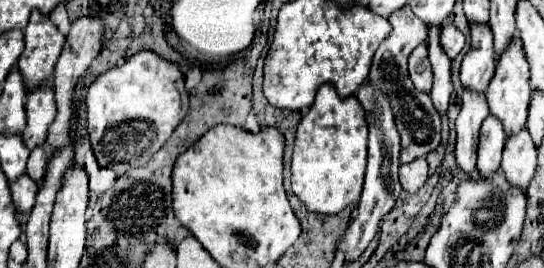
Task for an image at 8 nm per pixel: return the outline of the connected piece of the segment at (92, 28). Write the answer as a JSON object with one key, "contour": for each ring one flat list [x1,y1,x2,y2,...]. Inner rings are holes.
{"contour":[[79,16,69,34,67,34,67,42,63,46,63,52,61,52,61,58,55,66,55,100,57,100,57,118,55,122,51,124,51,130,49,130,49,136,47,136,47,150,49,154,55,152,57,148,65,146,69,142,69,118,71,118,71,102,73,102,73,90,79,82,81,76,85,76,85,70,89,68,91,60,99,54,101,46,103,46,103,30,105,30,105,24,99,16]]}

